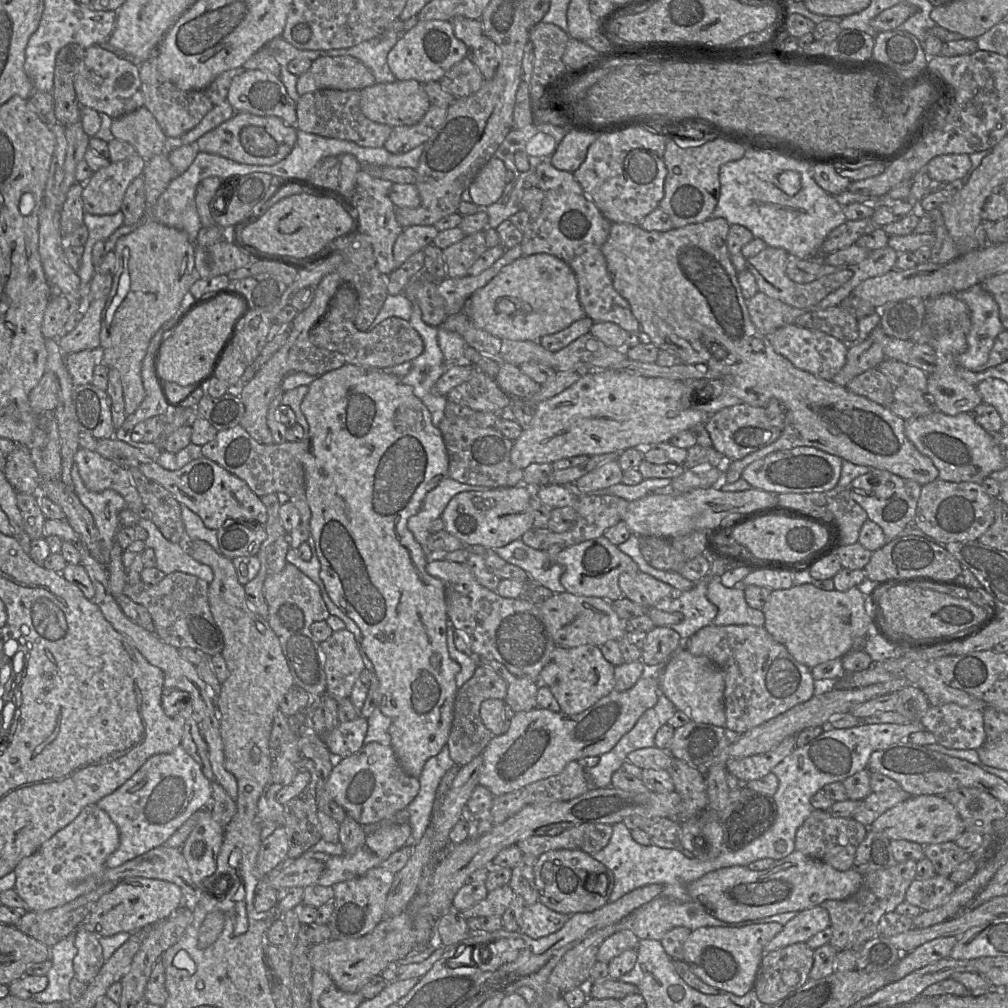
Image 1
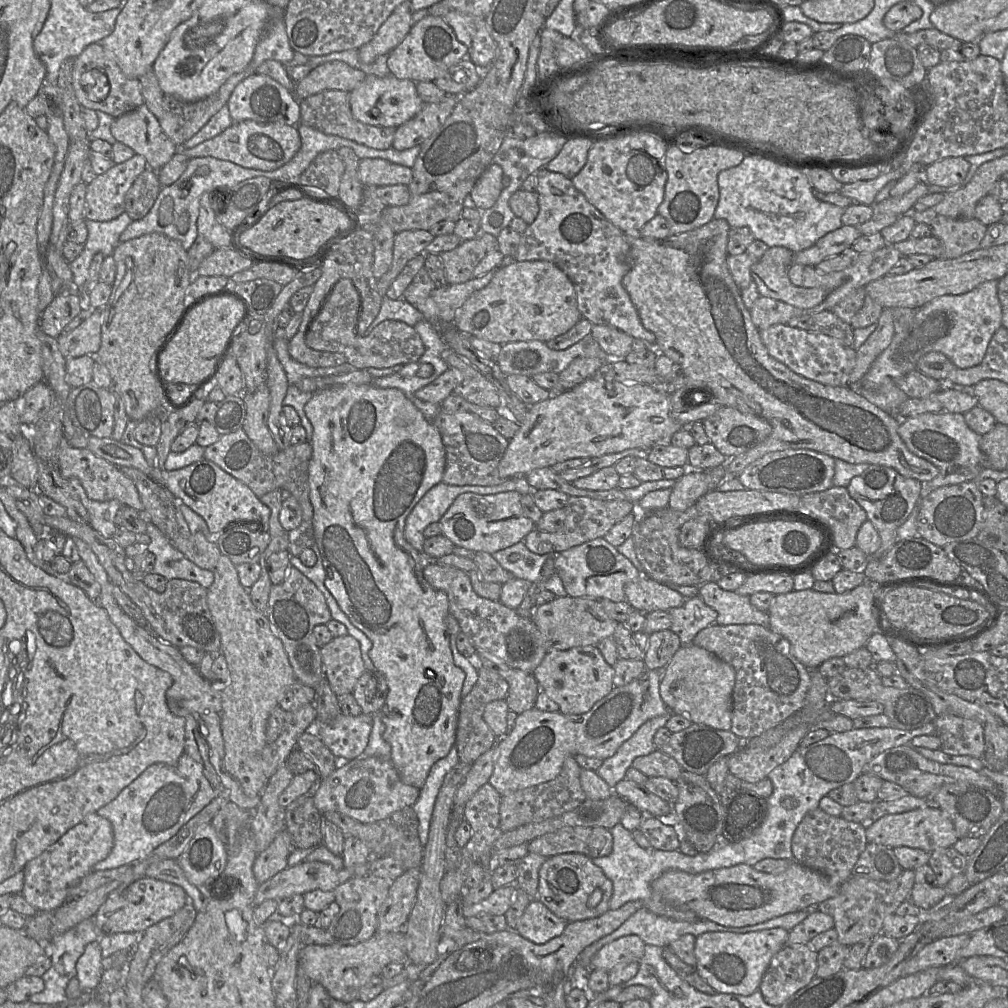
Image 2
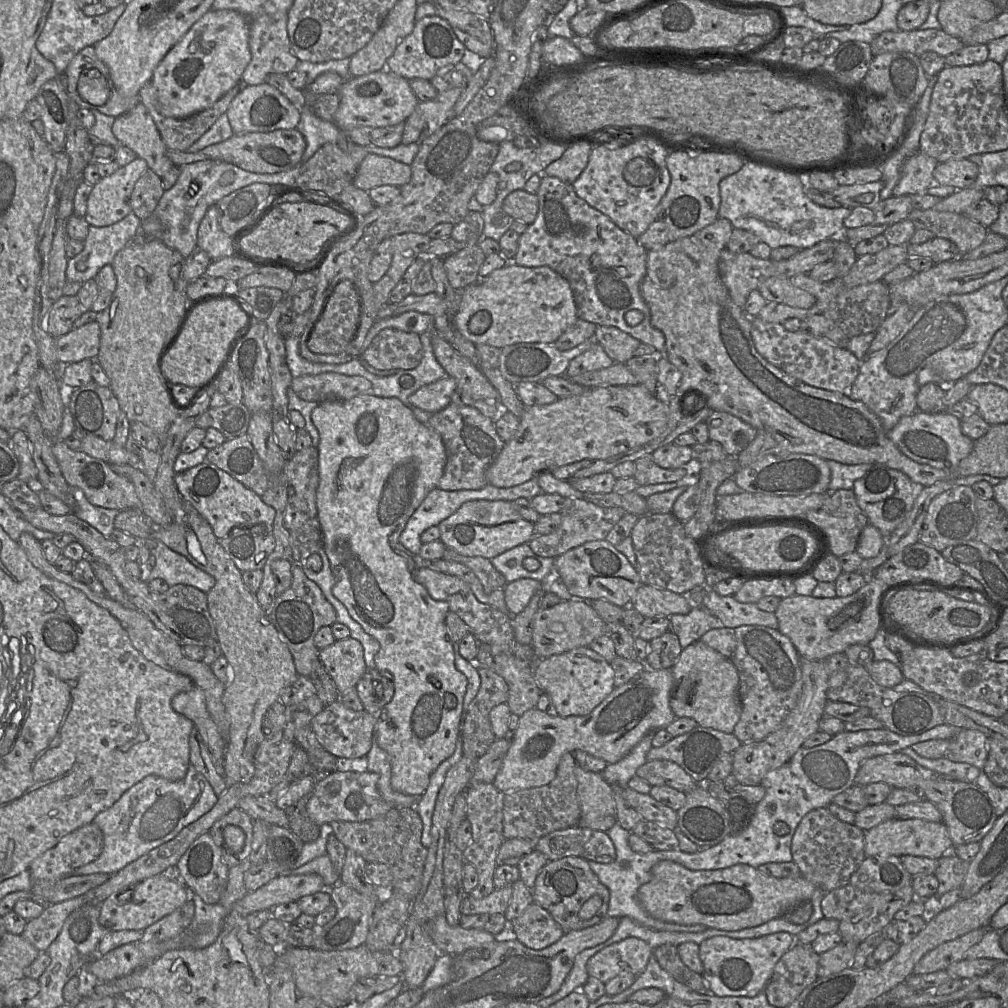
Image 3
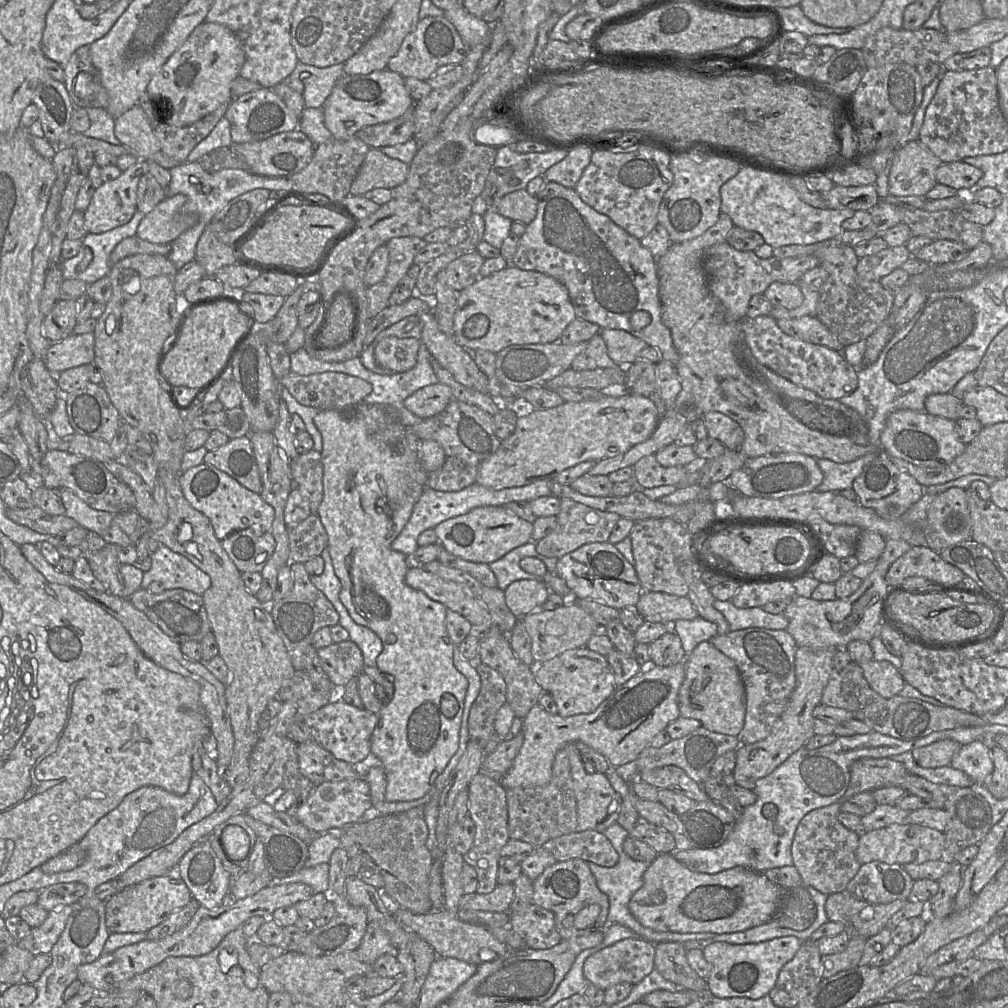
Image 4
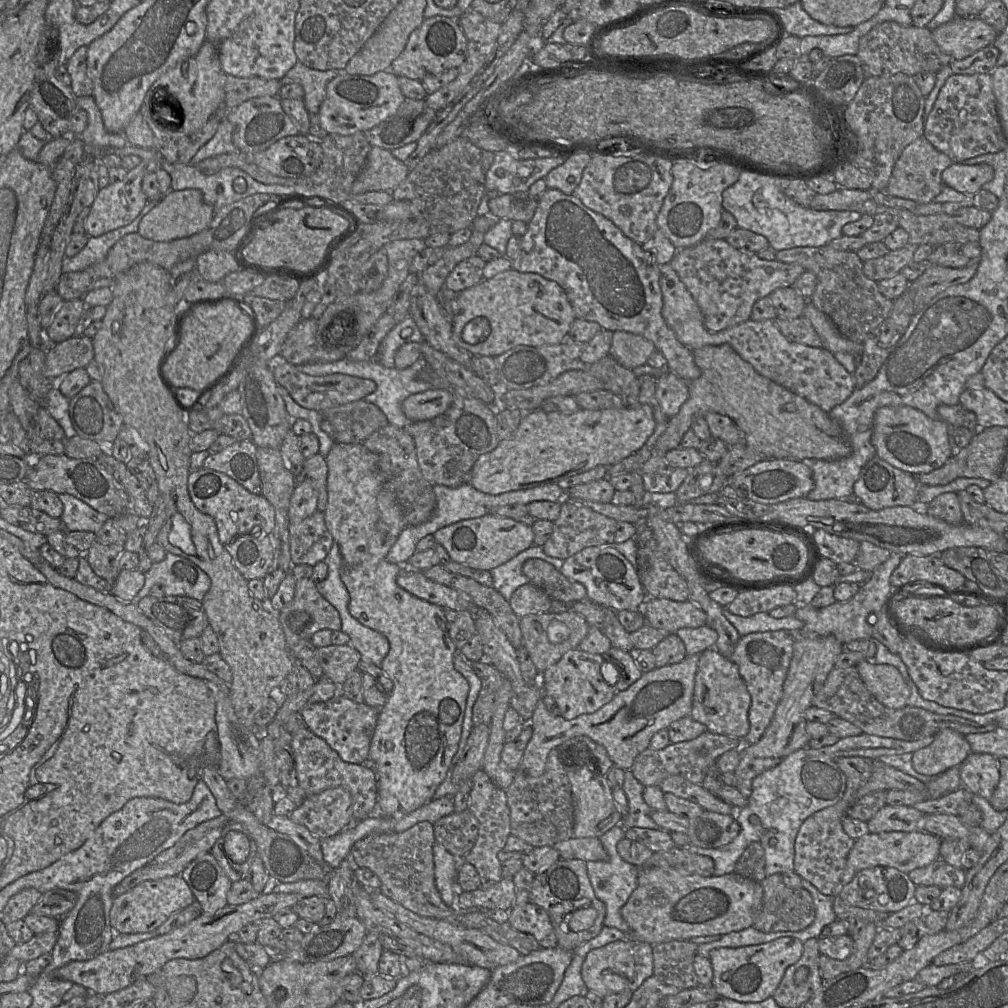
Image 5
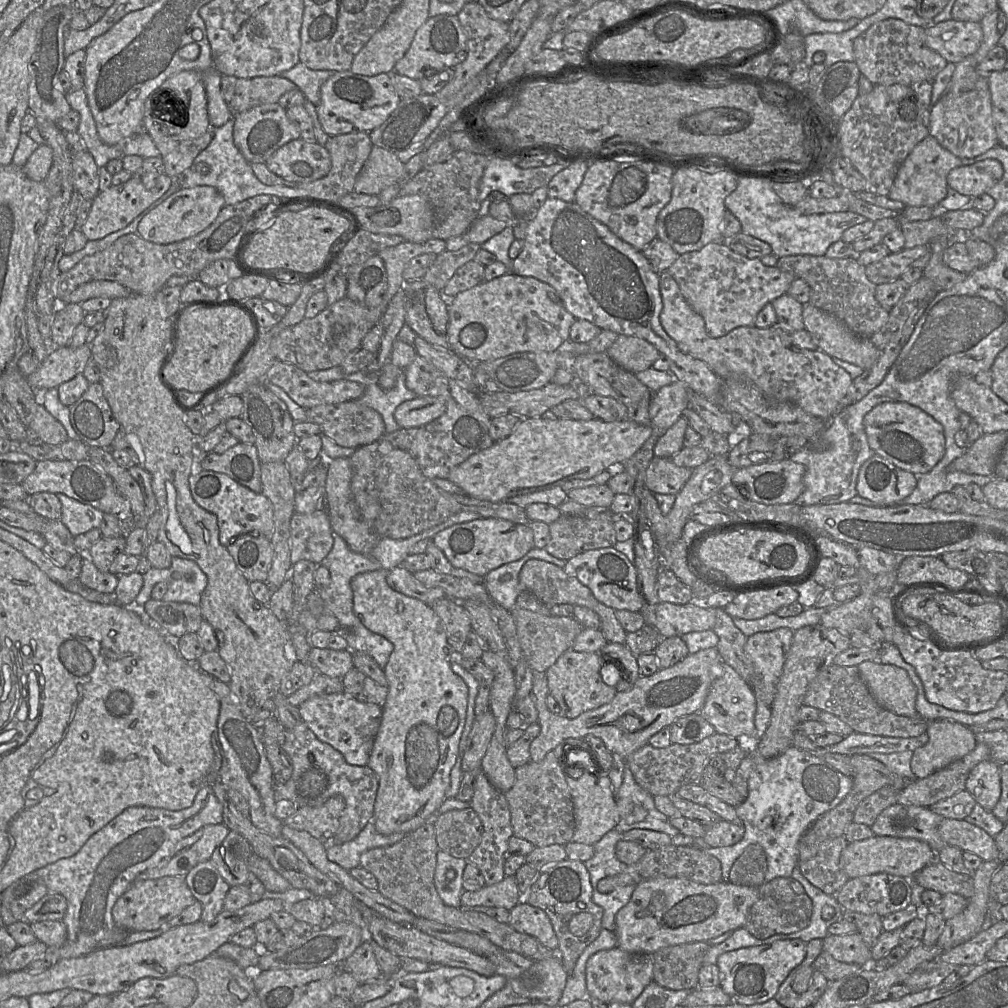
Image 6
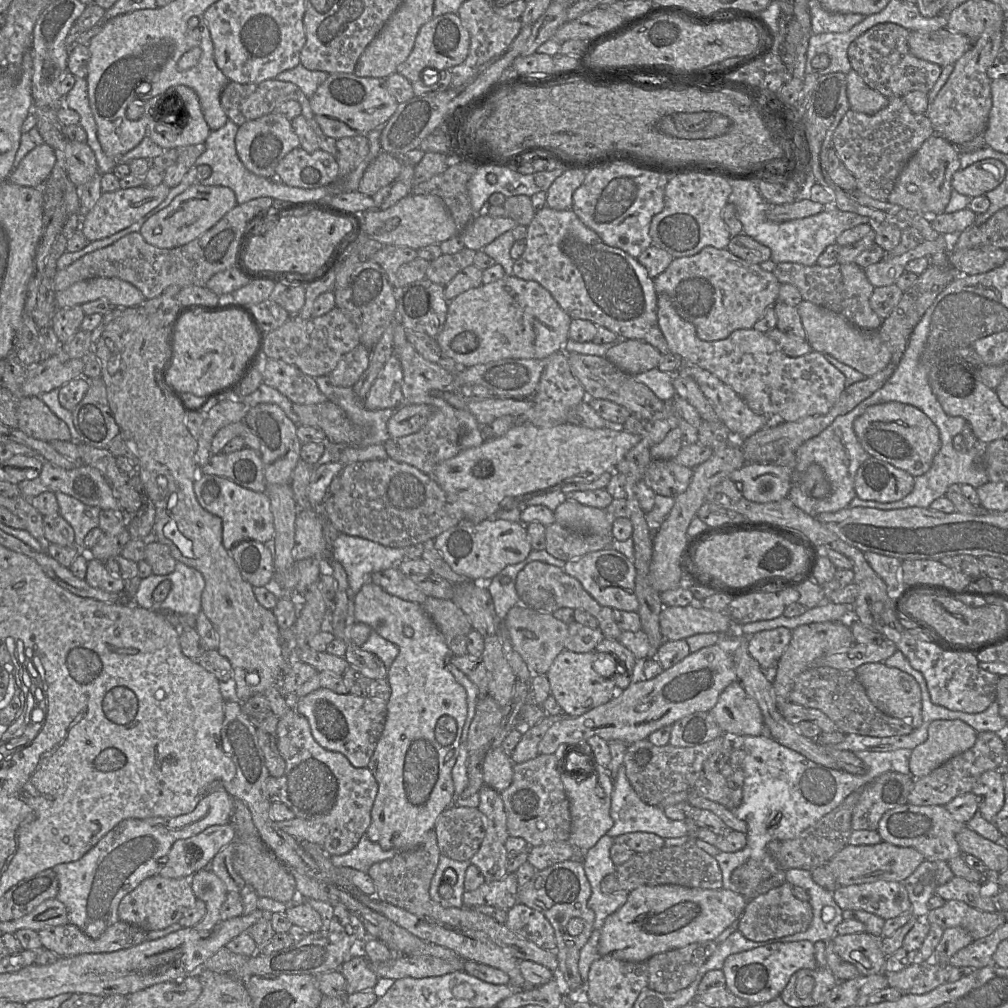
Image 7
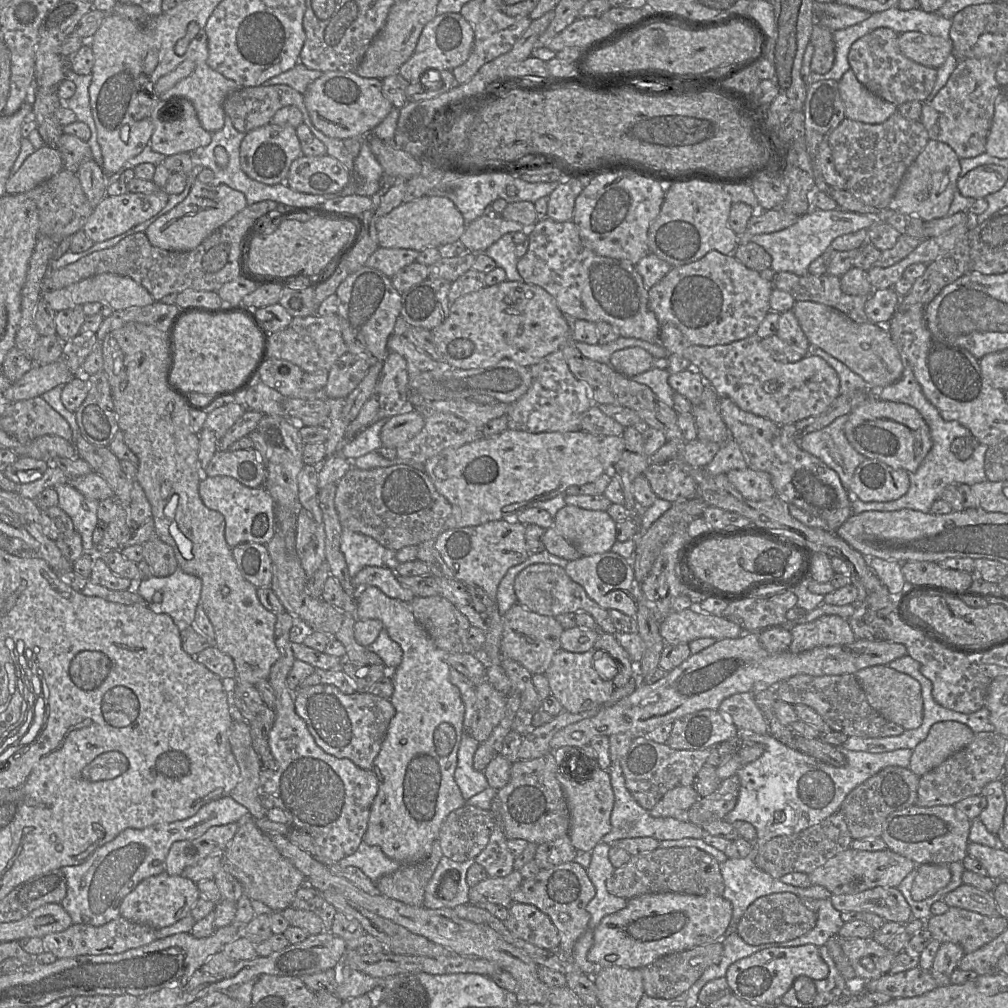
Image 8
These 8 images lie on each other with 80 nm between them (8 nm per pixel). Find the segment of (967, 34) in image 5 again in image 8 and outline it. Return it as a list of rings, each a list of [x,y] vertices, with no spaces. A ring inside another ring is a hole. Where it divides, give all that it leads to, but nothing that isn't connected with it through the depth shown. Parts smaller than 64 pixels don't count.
[[[918,31],[899,34],[898,46],[907,58],[932,68],[940,67],[953,51],[951,39]]]

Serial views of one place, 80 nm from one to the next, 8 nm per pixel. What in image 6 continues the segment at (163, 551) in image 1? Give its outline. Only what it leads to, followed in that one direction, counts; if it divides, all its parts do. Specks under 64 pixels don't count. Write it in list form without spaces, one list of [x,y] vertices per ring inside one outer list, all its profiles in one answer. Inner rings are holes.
[[[172,557],[171,566],[165,569],[151,567],[143,576],[143,587],[135,599],[134,608],[143,608],[145,603],[152,599],[151,592],[153,587],[162,581],[167,581],[169,586],[164,601],[183,602],[200,606],[202,593],[205,590],[208,578],[196,562],[190,559]]]

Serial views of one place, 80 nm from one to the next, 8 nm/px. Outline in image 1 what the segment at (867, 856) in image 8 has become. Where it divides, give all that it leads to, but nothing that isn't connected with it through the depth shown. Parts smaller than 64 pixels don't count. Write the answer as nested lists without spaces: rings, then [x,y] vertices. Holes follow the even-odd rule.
[[[940,795],[910,796],[880,815],[868,829],[890,840],[908,840],[922,846],[955,841],[965,832],[964,823],[956,808]]]

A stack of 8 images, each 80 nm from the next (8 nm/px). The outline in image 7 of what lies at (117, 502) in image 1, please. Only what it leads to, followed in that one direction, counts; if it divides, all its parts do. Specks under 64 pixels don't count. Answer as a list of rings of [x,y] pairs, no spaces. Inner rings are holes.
[[[55,492],[59,505],[59,514],[71,525],[74,530],[74,545],[80,551],[84,549],[84,539],[88,532],[99,526],[99,513],[101,509],[88,506],[76,498],[62,492]]]

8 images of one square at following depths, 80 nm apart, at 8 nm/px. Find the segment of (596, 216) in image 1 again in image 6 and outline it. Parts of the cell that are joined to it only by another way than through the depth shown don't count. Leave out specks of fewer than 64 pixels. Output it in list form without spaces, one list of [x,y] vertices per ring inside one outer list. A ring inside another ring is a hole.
[[[550,197],[545,200],[534,218],[528,222],[523,248],[513,260],[512,272],[519,276],[536,278],[552,286],[566,310],[575,319],[587,320],[601,330],[642,338],[653,344],[660,354],[668,358],[669,372],[676,381],[719,405],[723,380],[706,363],[683,353],[660,323],[662,298],[659,274],[653,270],[641,251],[617,237],[606,225],[583,211],[576,202],[565,202]]]

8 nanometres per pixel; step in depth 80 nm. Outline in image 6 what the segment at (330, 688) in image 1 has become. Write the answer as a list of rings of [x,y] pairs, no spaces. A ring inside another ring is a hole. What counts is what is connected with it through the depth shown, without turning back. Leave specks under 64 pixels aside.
[[[312,647],[308,655],[308,663],[316,669],[317,673],[342,679],[354,667],[353,652],[349,649]]]

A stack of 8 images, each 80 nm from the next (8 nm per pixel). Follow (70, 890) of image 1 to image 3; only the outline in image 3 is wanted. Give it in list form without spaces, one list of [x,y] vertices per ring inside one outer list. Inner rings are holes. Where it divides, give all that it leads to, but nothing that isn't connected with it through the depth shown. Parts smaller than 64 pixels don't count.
[[[89,823],[64,836],[54,847],[37,857],[28,868],[32,879],[32,895],[44,904],[48,891],[62,878],[73,874],[74,870],[96,860],[103,848],[103,834],[95,823]]]

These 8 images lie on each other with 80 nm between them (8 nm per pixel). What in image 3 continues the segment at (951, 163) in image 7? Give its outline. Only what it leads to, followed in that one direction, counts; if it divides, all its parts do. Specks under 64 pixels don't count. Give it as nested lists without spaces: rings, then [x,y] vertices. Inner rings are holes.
[[[921,151],[907,158],[892,194],[901,196],[926,192],[934,182],[933,171],[938,163],[935,158]]]

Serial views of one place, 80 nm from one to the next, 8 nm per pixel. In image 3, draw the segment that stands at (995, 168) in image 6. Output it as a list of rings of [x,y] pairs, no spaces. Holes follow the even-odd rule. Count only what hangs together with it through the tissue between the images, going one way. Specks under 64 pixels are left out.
[[[966,158],[938,163],[933,171],[934,182],[963,189],[973,186],[978,166]]]

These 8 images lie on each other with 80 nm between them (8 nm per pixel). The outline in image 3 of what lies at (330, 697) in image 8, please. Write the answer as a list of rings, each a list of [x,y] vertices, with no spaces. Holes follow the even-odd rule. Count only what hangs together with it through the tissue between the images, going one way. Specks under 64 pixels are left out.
[[[337,700],[325,706],[319,714],[313,717],[310,727],[322,747],[344,763],[367,755],[371,749],[376,723],[377,715],[371,715],[364,709],[354,711]]]

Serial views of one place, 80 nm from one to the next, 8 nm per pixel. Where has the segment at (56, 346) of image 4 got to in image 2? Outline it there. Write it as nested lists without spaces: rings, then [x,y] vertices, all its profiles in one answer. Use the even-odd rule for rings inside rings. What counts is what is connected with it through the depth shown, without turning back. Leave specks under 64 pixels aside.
[[[93,310],[77,328],[57,337],[59,350],[65,358],[96,355],[101,346],[102,311]]]

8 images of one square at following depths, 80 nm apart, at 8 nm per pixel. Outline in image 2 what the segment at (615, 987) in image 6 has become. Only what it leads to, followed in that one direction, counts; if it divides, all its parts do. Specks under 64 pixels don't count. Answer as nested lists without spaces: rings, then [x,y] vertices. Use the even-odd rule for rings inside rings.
[[[637,935],[620,937],[603,946],[592,957],[590,971],[600,969],[609,972],[620,963],[640,962],[645,945]]]

